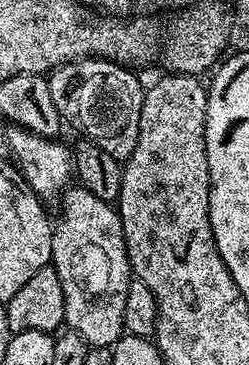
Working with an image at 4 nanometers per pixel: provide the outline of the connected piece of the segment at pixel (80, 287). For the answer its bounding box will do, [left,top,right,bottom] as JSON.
[50,185,134,347]

